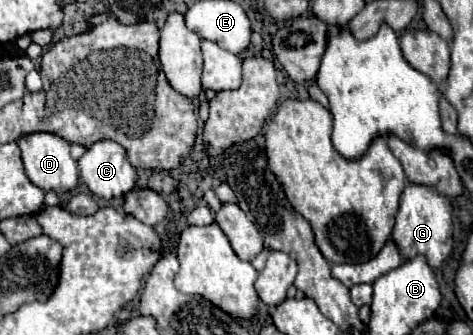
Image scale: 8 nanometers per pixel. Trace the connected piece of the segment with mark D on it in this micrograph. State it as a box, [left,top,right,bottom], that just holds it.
[18,133,78,195]

